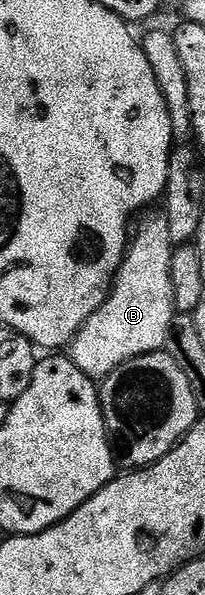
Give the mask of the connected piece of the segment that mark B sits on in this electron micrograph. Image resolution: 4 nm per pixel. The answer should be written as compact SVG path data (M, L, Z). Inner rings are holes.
M157 216L137 230L130 239L127 255L123 258L119 273L115 276L115 285L111 287L111 294L105 304L101 304L101 308L97 308L97 312L85 320L85 324L69 343L69 356L73 364L77 364L81 372L96 380L106 378L118 366L137 356L163 350L171 321L177 313L173 304L173 245L169 224L163 216Z

